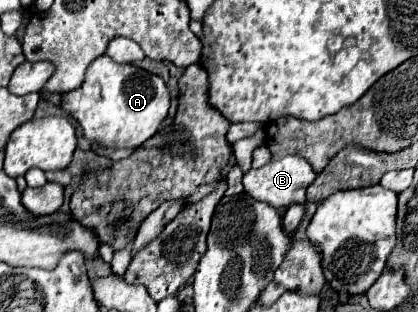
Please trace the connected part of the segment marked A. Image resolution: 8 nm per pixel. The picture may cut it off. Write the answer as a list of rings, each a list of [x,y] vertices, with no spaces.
[[[104,54],[88,66],[82,88],[62,94],[62,108],[82,126],[84,138],[90,144],[104,150],[138,148],[156,134],[168,116],[170,94],[160,76],[132,64],[118,64]]]

